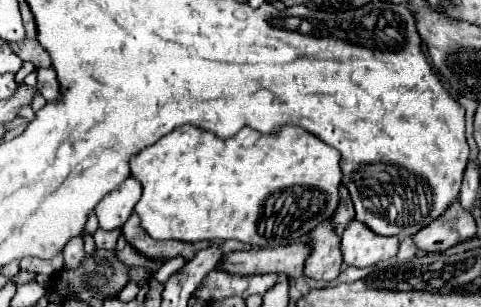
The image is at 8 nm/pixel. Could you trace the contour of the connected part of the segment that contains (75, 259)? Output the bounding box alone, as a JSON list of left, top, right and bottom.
[65,236,85,268]

